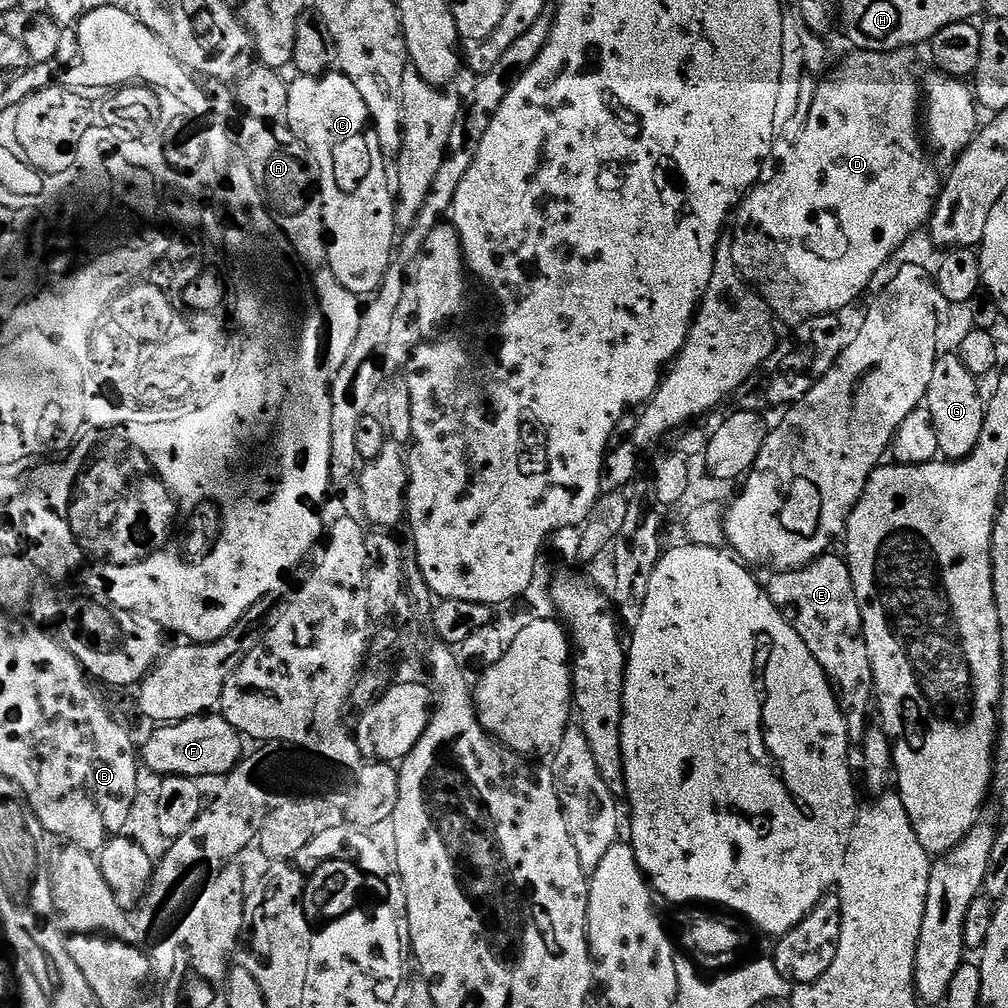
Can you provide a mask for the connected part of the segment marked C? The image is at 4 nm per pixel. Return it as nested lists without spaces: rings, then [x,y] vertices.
[[[333,70],[323,76],[302,76],[297,75],[296,81],[288,84],[288,111],[286,113],[286,123],[291,128],[297,141],[304,145],[304,149],[308,151],[314,158],[314,162],[320,171],[320,191],[319,196],[322,198],[324,205],[322,206],[322,218],[324,219],[324,234],[328,241],[328,258],[326,261],[327,271],[334,274],[334,278],[338,278],[338,282],[342,282],[342,286],[346,286],[346,290],[350,290],[350,294],[361,298],[371,297],[377,293],[383,286],[384,276],[388,268],[394,261],[392,251],[398,248],[398,238],[396,242],[396,234],[398,227],[396,223],[396,197],[394,195],[394,184],[390,179],[390,168],[384,165],[385,149],[380,147],[378,142],[378,134],[372,126],[372,120],[368,117],[366,110],[366,102],[362,102],[362,94],[358,94],[358,86],[354,86],[354,82],[350,82],[350,78],[346,78],[344,73],[339,70]]]

